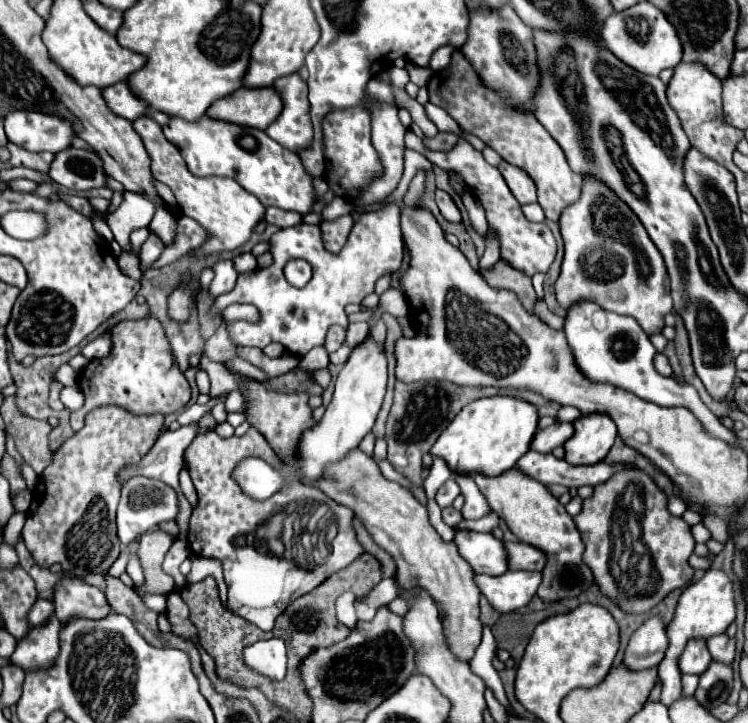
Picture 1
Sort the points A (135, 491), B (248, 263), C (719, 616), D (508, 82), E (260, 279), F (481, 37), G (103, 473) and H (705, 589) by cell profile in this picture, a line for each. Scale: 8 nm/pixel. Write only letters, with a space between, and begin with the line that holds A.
A
B
C H
D F
E
G

